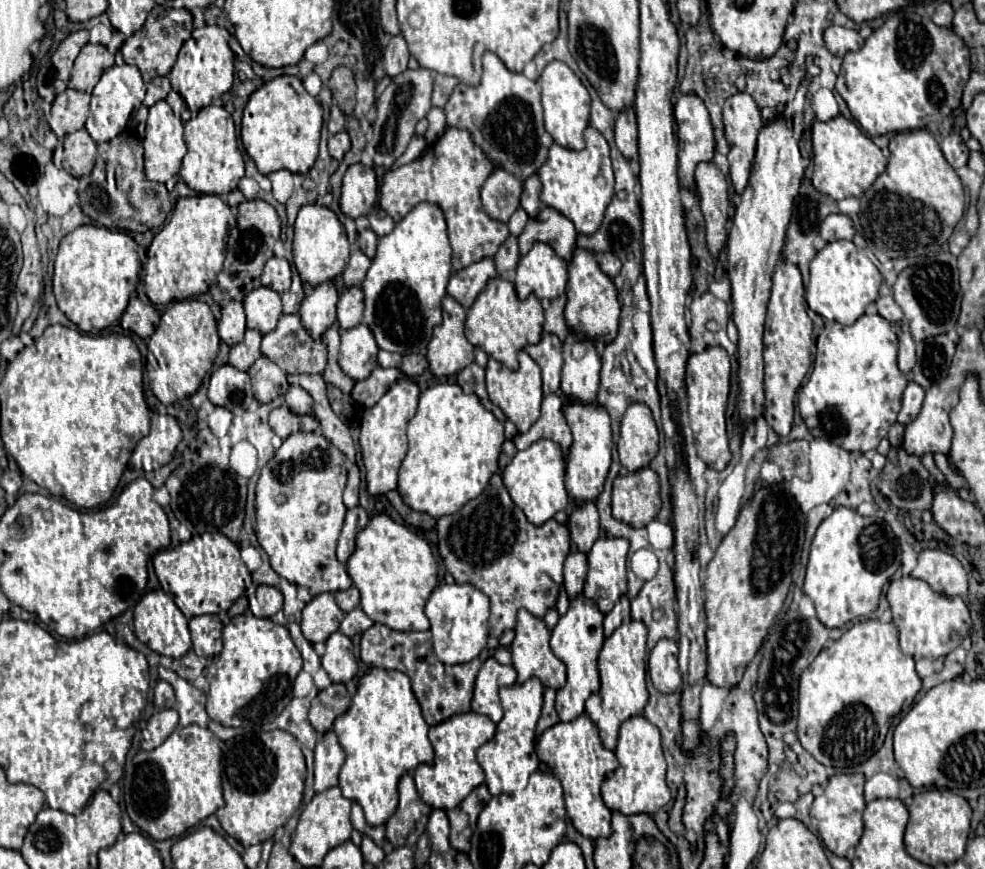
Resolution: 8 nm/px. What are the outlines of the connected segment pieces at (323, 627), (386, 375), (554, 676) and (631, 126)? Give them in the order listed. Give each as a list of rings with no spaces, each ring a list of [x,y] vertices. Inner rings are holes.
[[[321,593],[303,609],[301,631],[311,643],[325,643],[329,635],[339,629],[343,617],[345,613],[337,607],[333,593]]]
[[[375,367],[375,371],[365,379],[359,381],[353,391],[351,397],[355,403],[363,405],[363,407],[373,407],[385,393],[389,387],[393,387],[399,379],[403,379],[405,375],[399,369],[383,369],[383,367]]]
[[[519,609],[517,613],[517,627],[515,627],[515,639],[511,643],[511,655],[513,655],[513,667],[517,669],[517,683],[525,683],[531,677],[537,677],[545,687],[561,689],[565,685],[565,665],[553,655],[549,647],[549,631],[545,623],[531,615],[529,611]]]
[[[625,109],[617,115],[615,143],[627,161],[637,159],[637,121],[633,109]]]

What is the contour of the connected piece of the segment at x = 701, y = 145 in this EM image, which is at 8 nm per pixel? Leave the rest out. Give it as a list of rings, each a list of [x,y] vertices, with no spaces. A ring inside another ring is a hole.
[[[695,93],[681,95],[673,113],[679,137],[679,181],[693,191],[695,183],[691,183],[691,175],[695,171],[695,163],[713,159],[713,125],[705,103]]]

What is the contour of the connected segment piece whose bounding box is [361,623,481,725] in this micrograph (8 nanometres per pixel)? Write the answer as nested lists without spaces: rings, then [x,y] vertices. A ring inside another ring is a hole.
[[[375,623],[361,635],[361,661],[373,669],[401,671],[409,675],[413,693],[421,705],[421,713],[429,725],[437,725],[453,715],[467,713],[471,709],[473,687],[481,667],[479,659],[461,665],[443,665],[437,661],[431,643],[431,631],[393,631],[381,623]]]

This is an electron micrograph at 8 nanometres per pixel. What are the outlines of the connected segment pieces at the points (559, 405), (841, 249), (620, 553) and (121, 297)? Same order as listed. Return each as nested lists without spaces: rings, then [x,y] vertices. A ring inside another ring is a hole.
[[[557,393],[545,395],[541,405],[541,417],[531,425],[527,433],[517,433],[513,443],[517,449],[527,449],[539,439],[551,439],[567,453],[571,447],[571,429],[563,415],[563,399]]]
[[[851,241],[827,243],[811,261],[809,271],[810,280],[805,290],[809,309],[841,325],[855,323],[865,313],[865,307],[879,297],[879,285],[883,283],[879,269],[867,257],[865,249],[855,247]]]
[[[607,537],[599,539],[587,557],[589,573],[583,595],[593,599],[601,613],[609,613],[617,599],[627,593],[627,551],[625,539]]]
[[[81,225],[61,239],[55,257],[53,293],[59,309],[85,333],[99,333],[113,325],[127,309],[129,295],[137,287],[141,263],[133,237],[97,225]]]

